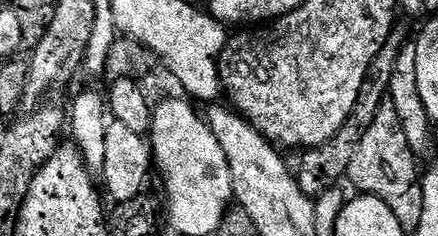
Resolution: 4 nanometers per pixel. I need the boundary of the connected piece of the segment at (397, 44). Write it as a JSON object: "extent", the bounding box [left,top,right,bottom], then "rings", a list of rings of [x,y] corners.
{"extent":[297,32,406,198],"rings":[[[393,32],[388,37],[368,72],[368,78],[364,81],[364,87],[358,96],[358,104],[354,104],[354,112],[350,112],[346,124],[342,124],[342,128],[329,142],[323,142],[321,146],[314,146],[303,151],[304,159],[300,162],[301,170],[298,170],[297,182],[308,197],[316,198],[331,189],[334,184],[332,180],[340,178],[342,180],[347,175],[350,164],[356,161],[358,148],[362,148],[362,140],[366,132],[370,132],[370,124],[374,124],[374,116],[378,116],[380,105],[389,97],[398,56],[405,44],[406,38],[403,38],[400,32]]]}

